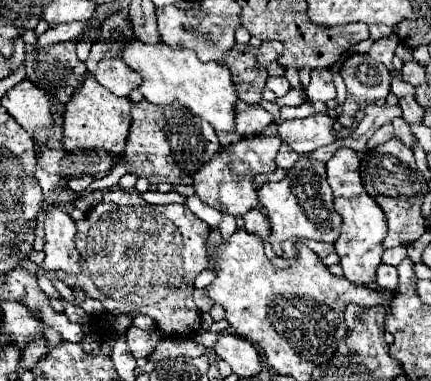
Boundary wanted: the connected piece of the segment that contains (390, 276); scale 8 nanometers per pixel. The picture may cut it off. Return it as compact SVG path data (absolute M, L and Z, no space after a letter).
M379 265L377 267L377 283L383 289L395 289L397 287L397 269L391 265Z

